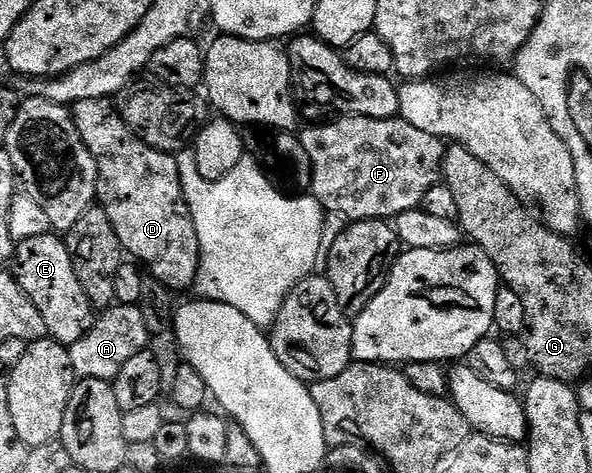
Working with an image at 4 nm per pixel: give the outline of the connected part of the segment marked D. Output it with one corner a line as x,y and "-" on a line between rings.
108,97
83,99
75,103
71,107
71,116
87,151
91,151
97,164
97,201
107,219
111,219
111,227
115,227
115,235
119,235
122,250
128,256
130,253
133,256
130,258
140,263
152,280
163,283
170,291
192,290
197,284
197,272
201,262
199,235
195,235
195,223
185,202
176,156
171,153
160,153
140,141
129,130
127,123
123,123
116,104

